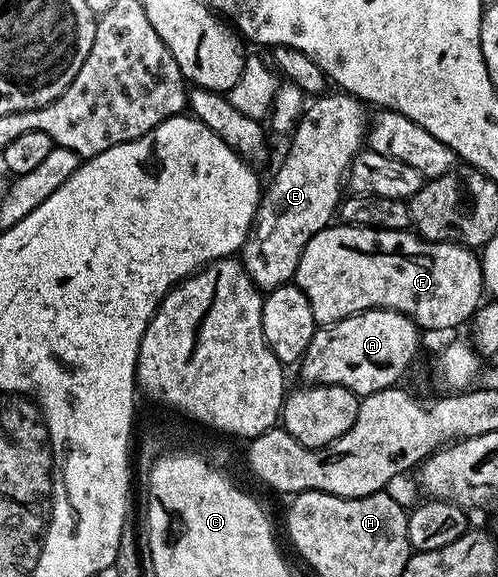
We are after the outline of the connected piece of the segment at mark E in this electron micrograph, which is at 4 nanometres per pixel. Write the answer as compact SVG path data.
M323 93L313 100L314 103L305 108L298 126L289 136L290 148L274 175L274 180L262 192L262 200L258 203L258 216L250 229L250 236L240 252L240 262L259 291L265 293L293 280L296 269L300 265L300 253L304 253L304 245L320 233L320 229L331 226L340 211L344 198L344 184L348 179L350 164L359 151L363 150L364 140L368 135L367 104L353 95L345 93Z

